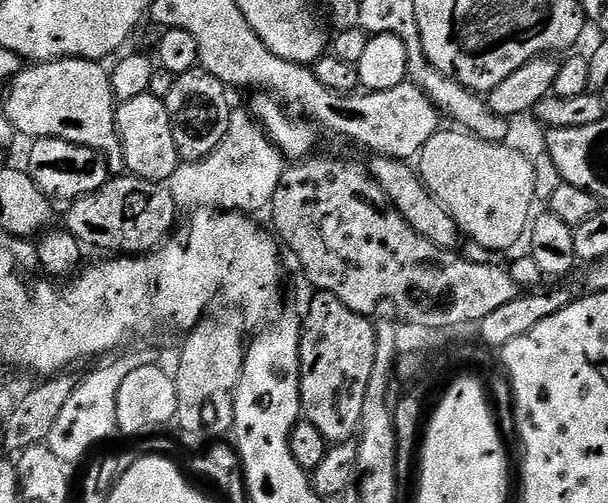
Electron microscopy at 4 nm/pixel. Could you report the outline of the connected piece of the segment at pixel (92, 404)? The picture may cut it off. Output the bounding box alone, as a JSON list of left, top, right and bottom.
[45,351,160,465]

